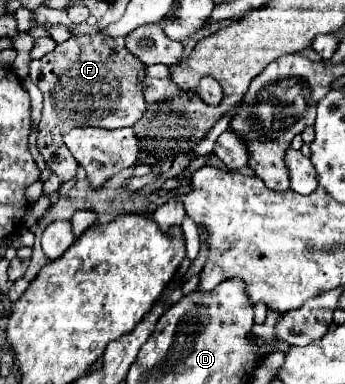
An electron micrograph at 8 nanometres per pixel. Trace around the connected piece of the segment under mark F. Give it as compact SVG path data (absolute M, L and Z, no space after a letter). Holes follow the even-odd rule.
M104 31L92 35L70 37L64 43L30 63L30 79L44 95L44 111L38 129L38 151L42 153L46 165L58 175L60 183L76 177L76 159L68 153L62 143L62 135L74 125L96 125L106 129L132 127L144 113L144 65L136 61L124 47ZM112 91L112 93L110 93Z

